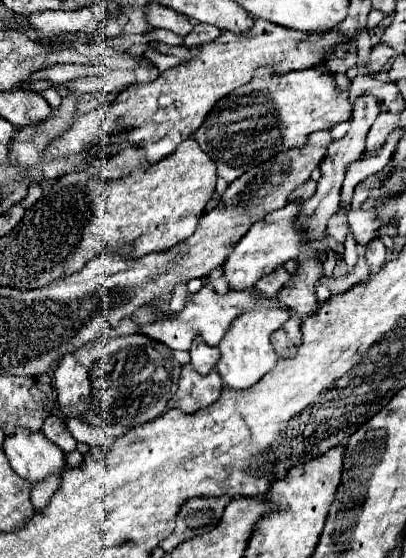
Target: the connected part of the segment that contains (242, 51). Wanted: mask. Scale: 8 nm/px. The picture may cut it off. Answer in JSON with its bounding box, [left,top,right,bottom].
[45,19,341,167]

